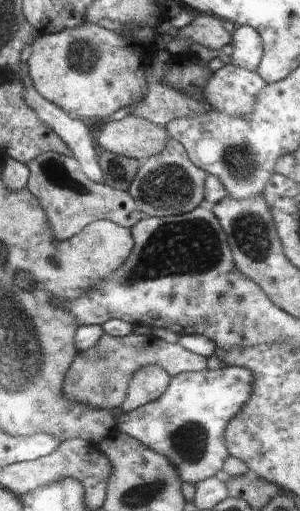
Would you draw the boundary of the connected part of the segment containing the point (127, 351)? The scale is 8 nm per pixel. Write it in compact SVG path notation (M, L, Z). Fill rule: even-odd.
M134 331L124 337L104 334L93 348L83 350L75 357L74 369L69 369L65 397L71 402L87 404L92 408L114 410L127 398L129 383L141 368L160 366L173 378L179 373L206 370L206 360L204 356L186 351L179 343L166 343L152 334L138 334Z

